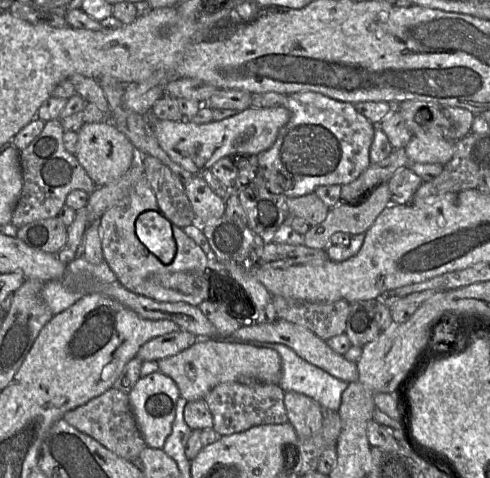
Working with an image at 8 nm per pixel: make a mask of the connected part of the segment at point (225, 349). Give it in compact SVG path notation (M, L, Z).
M199 340L184 351L161 359L159 372L171 378L186 402L204 400L215 386L226 382L242 384L279 384L281 379L281 358L268 348L257 348L248 344L218 340Z

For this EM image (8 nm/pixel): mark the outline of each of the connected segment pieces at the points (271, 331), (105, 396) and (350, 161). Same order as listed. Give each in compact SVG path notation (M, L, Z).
M277 318L271 323L242 326L240 329L234 331L231 336L245 340L283 344L292 349L302 359L324 370L335 378L347 383L354 382L358 379L358 370L355 362L346 360L343 355L332 350L325 340L322 340L312 331L300 325Z
M110 388L86 404L66 412L62 418L79 431L91 436L121 458L134 462L146 447L137 425L128 394Z
M301 92L287 95L285 108L290 112L290 119L279 130L274 144L257 155L257 166L265 182L280 184L286 197L308 195L319 186L348 184L369 167L375 125L358 113L352 103L334 100L320 93Z

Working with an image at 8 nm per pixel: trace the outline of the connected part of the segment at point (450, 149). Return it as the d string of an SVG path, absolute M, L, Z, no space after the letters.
M418 134L412 136L404 150L410 163L445 165L454 154L455 142L433 135Z

